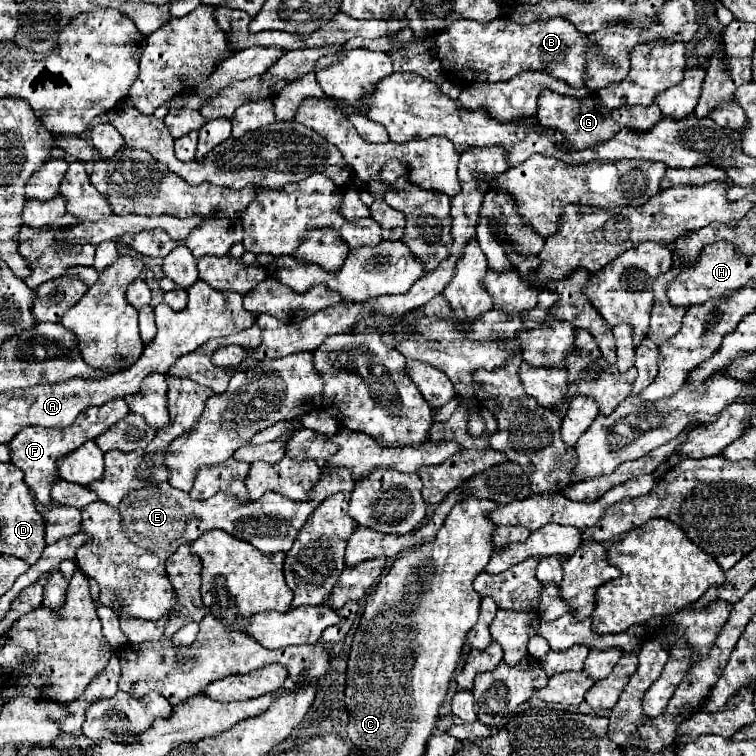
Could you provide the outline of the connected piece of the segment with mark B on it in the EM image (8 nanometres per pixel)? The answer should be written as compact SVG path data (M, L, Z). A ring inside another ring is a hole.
M496 18L488 24L480 24L474 20L458 20L458 22L452 22L444 32L436 34L434 44L438 48L436 56L444 64L444 70L450 74L458 74L460 78L464 78L468 82L504 82L520 72L528 72L528 70L544 72L546 70L554 78L568 82L572 88L584 86L582 76L584 76L588 40L564 18L538 20L532 24L516 24L516 22L508 22L502 18Z

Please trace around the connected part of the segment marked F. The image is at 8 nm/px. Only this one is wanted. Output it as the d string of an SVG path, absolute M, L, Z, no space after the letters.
M120 398L120 400L114 400L114 402L108 402L108 404L102 404L102 406L96 406L96 408L86 408L72 426L68 428L38 428L38 426L32 426L32 428L24 428L12 442L10 442L10 448L12 448L12 464L18 466L22 472L24 472L24 478L26 478L26 484L30 486L30 490L34 492L36 500L44 506L48 506L52 500L50 500L50 486L58 480L58 468L56 468L56 460L60 456L66 456L68 452L72 452L74 448L78 448L80 444L84 444L86 440L92 440L100 434L104 434L110 426L114 426L120 418L124 418L128 414L128 404Z

